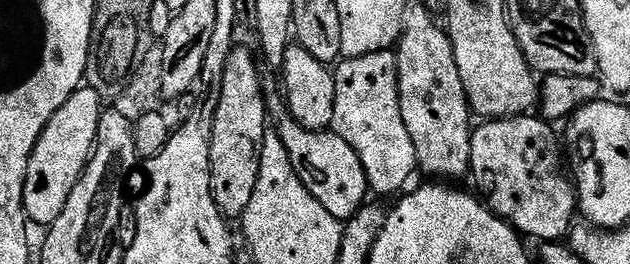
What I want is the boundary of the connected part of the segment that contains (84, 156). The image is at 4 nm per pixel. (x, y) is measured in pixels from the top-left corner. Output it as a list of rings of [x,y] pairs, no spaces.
[[[83,86],[70,95],[68,102],[64,102],[64,106],[52,114],[48,126],[44,126],[32,150],[24,182],[24,206],[31,225],[49,226],[56,222],[56,218],[60,218],[60,210],[64,210],[68,194],[72,194],[90,160],[90,153],[94,151],[94,144],[98,141],[98,123],[103,111],[104,105],[97,90]]]

